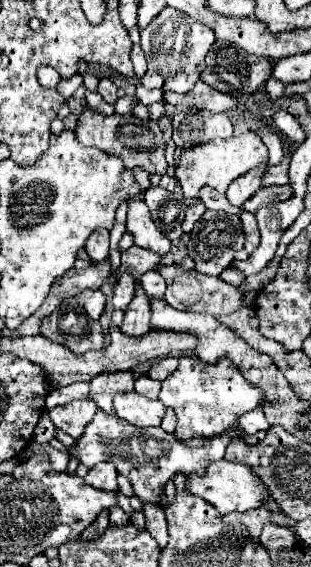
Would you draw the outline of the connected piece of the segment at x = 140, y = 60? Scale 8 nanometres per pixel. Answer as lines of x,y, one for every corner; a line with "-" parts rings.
138,44
132,46
132,54
130,54
130,58
132,58
132,64
134,64
134,72
136,72
136,76
142,78
144,72
146,72
146,56
144,56
144,52
140,50

